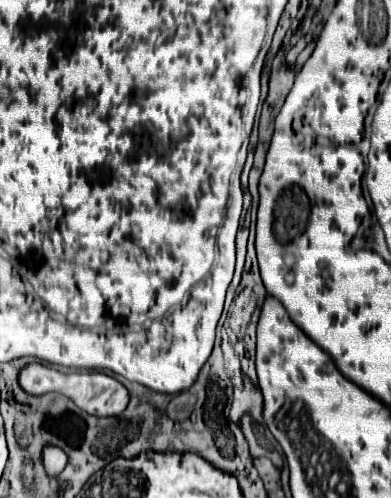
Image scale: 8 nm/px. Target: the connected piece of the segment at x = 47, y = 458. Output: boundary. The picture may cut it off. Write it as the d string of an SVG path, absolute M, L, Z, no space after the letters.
M46 446L44 448L44 466L50 476L60 474L66 466L66 454L56 446Z

